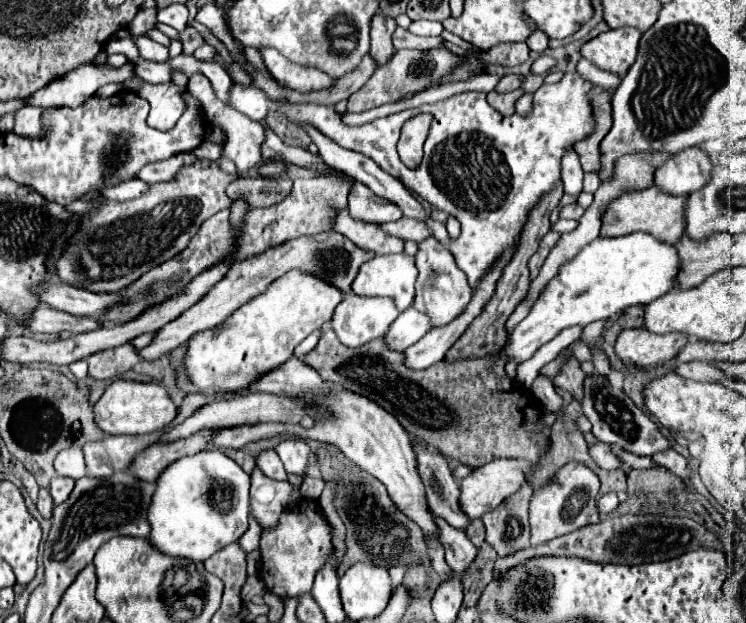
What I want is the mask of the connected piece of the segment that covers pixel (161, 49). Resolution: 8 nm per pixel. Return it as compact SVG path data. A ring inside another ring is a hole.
M128 28L122 32L122 36L116 36L116 38L132 38L134 44L138 46L138 52L142 54L144 60L152 60L152 62L168 62L170 60L170 54L168 54L168 48L150 40L148 36L134 36Z

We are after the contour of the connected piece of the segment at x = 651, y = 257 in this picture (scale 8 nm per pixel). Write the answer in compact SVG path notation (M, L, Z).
M644 232L618 238L596 238L570 262L562 264L558 276L544 286L530 314L514 328L512 346L504 348L508 360L528 360L542 344L574 324L586 326L594 320L612 318L628 306L654 302L674 288L678 264L680 260L674 246L662 244Z

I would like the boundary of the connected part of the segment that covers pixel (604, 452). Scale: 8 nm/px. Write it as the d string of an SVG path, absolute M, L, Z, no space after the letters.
M596 442L594 446L588 448L590 456L594 458L594 462L600 466L600 468L622 468L624 464L610 452L610 446L606 446L604 442Z

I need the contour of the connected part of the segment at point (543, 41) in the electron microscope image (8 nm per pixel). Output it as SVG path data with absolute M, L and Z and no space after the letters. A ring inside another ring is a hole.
M536 28L536 30L528 36L526 44L528 44L528 48L534 50L534 52L544 52L544 50L548 48L548 36L544 36L544 32Z

